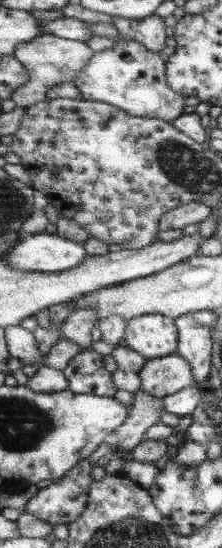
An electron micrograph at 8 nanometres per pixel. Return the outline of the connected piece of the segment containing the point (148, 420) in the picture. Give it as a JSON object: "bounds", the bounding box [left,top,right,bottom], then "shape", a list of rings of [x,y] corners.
{"bounds":[114,389,164,456],"shape":[[[144,389],[134,393],[129,417],[114,432],[120,438],[115,446],[121,455],[123,452],[124,456],[128,455],[129,450],[132,452],[144,440],[146,432],[160,422],[164,405],[163,398]]]}

